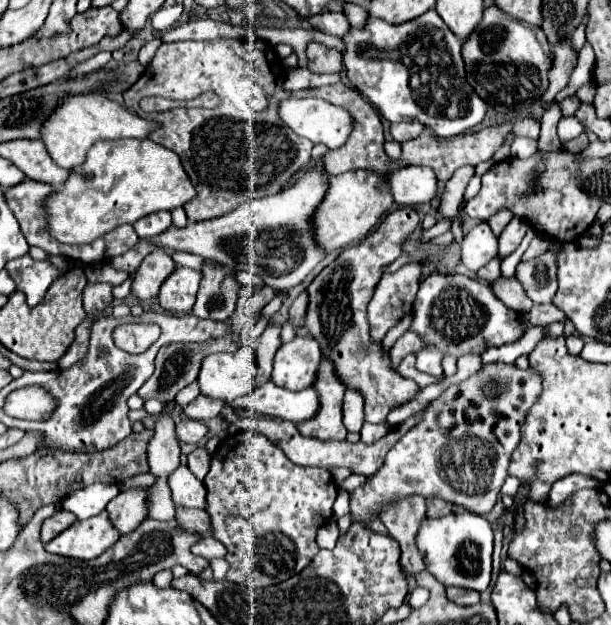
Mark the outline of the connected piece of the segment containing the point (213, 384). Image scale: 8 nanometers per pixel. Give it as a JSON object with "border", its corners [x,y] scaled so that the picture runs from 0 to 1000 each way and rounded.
{"border":[[[403,554],[380,566],[344,566],[324,598],[327,627],[363,640],[393,637],[419,618],[419,589],[419,563]]]}

